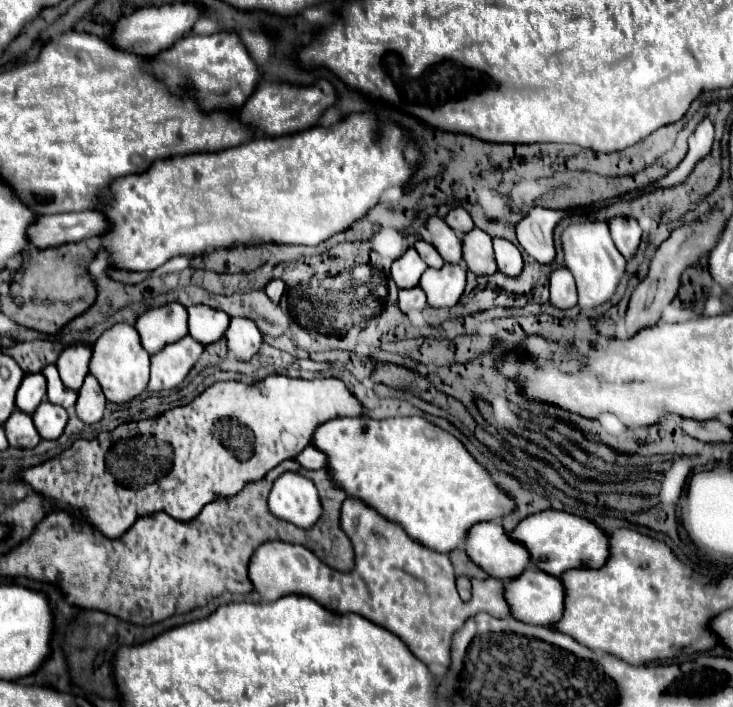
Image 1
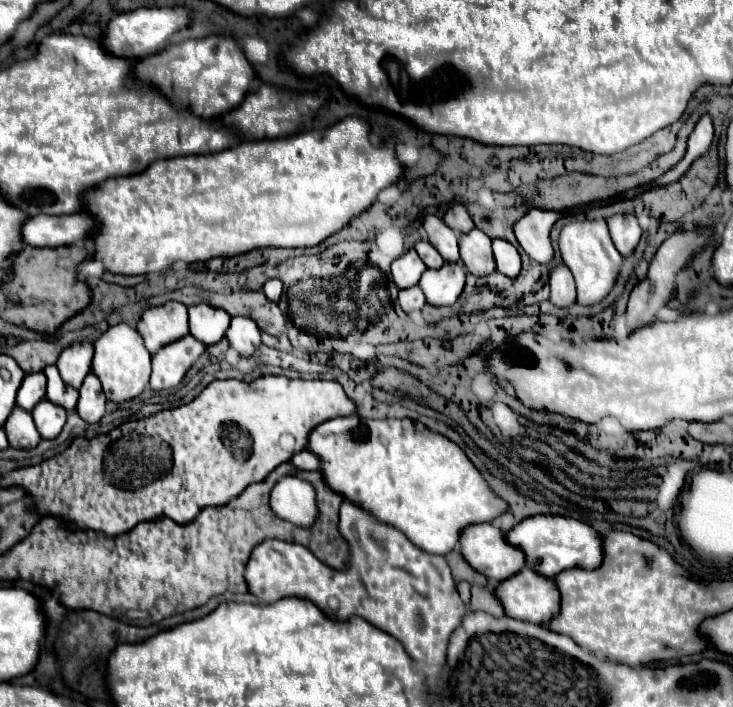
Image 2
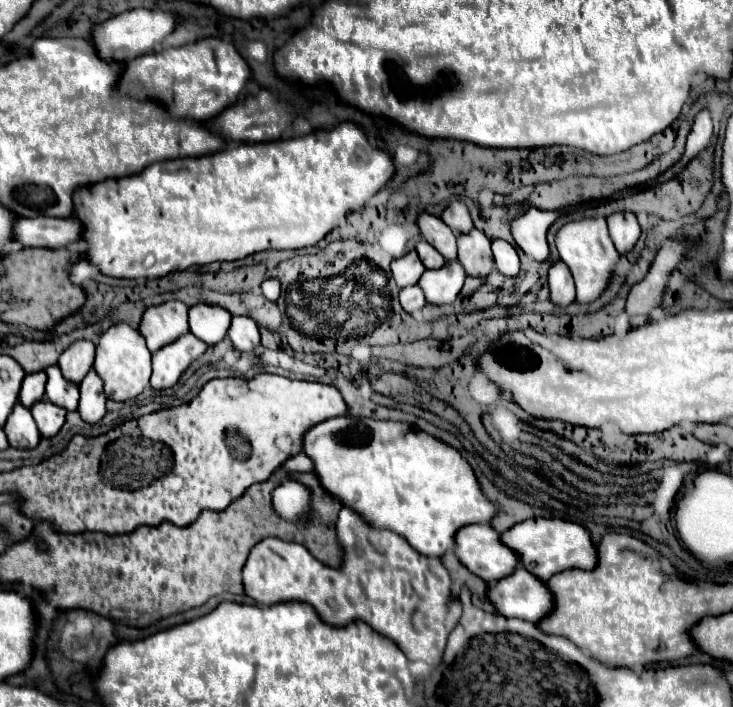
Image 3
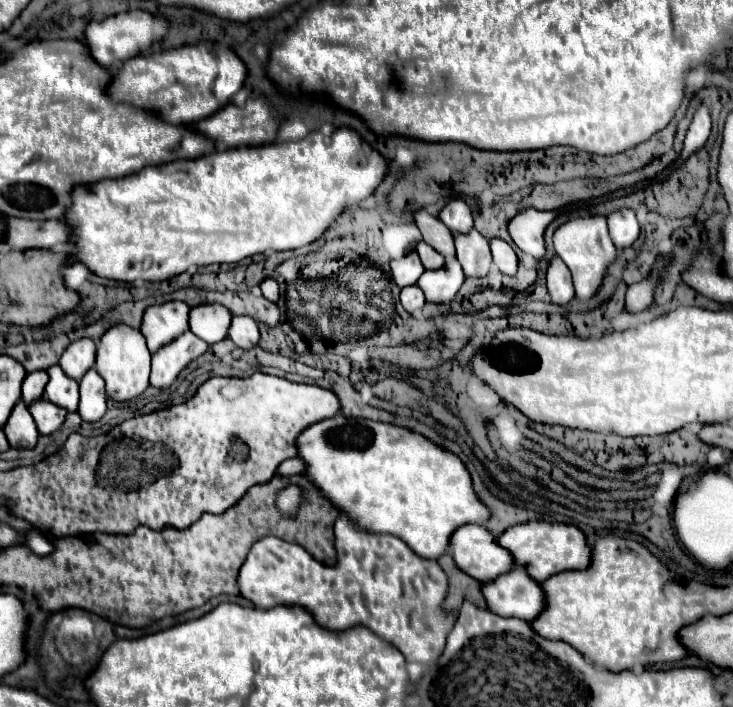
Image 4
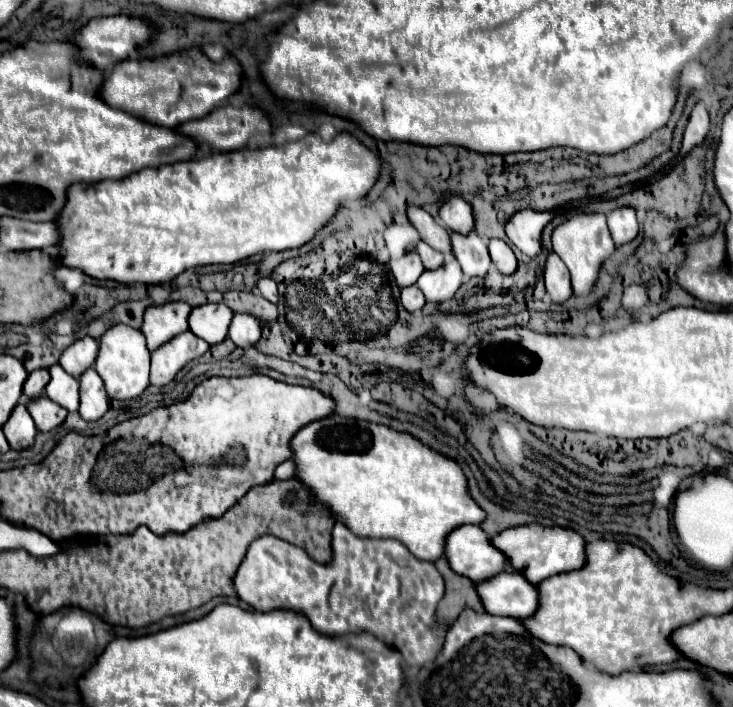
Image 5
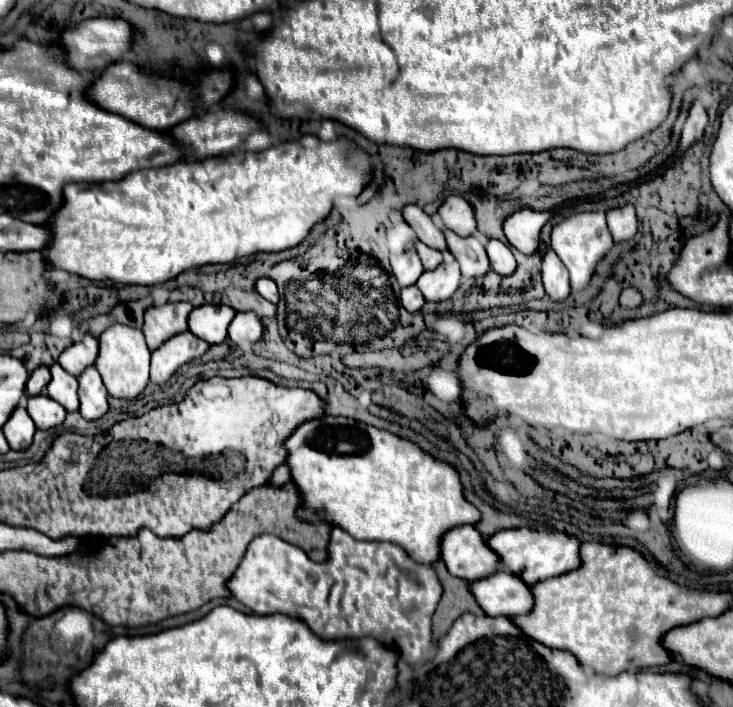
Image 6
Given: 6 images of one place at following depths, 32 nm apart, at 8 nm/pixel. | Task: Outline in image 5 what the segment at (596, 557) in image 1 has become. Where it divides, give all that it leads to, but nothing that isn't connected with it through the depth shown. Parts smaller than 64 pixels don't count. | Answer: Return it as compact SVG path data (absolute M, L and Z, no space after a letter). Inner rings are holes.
M536 522L526 526L514 526L504 532L500 532L494 540L496 548L500 548L506 556L512 568L524 570L526 578L532 584L540 584L548 576L562 574L568 570L580 570L584 568L584 538L572 530L562 526L540 526Z

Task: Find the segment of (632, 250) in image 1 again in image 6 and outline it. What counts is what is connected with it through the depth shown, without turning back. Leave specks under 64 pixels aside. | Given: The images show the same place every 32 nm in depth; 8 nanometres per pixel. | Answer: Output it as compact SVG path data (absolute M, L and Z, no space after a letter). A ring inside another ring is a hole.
M622 206L608 212L608 228L616 244L630 240L638 232L638 220L634 206Z

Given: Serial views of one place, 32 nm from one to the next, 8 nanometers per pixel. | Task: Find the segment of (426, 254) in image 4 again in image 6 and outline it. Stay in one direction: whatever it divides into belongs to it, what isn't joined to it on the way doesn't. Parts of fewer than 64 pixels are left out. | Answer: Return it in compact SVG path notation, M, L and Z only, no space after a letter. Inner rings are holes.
M422 242L416 244L416 250L418 250L418 256L420 256L420 260L422 260L422 264L424 264L426 270L432 270L432 268L438 268L438 266L440 266L442 254L440 254L438 250L428 248L428 246L422 244Z

